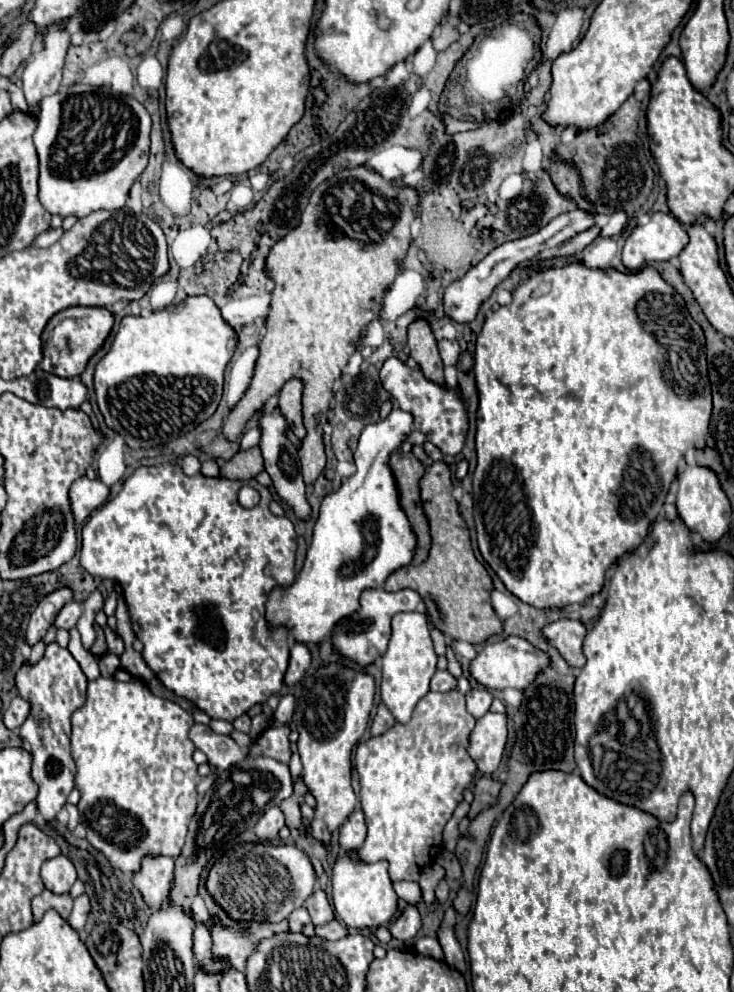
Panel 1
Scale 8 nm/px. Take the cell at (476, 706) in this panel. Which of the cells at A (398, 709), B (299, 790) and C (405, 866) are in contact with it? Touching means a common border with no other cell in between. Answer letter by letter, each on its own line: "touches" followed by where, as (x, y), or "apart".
A: apart
B: apart
C: touches (467, 709)

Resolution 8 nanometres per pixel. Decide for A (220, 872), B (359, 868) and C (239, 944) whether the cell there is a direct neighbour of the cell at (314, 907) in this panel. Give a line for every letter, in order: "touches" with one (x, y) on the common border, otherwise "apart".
A: touches (309, 895)
B: touches (332, 906)
C: apart

